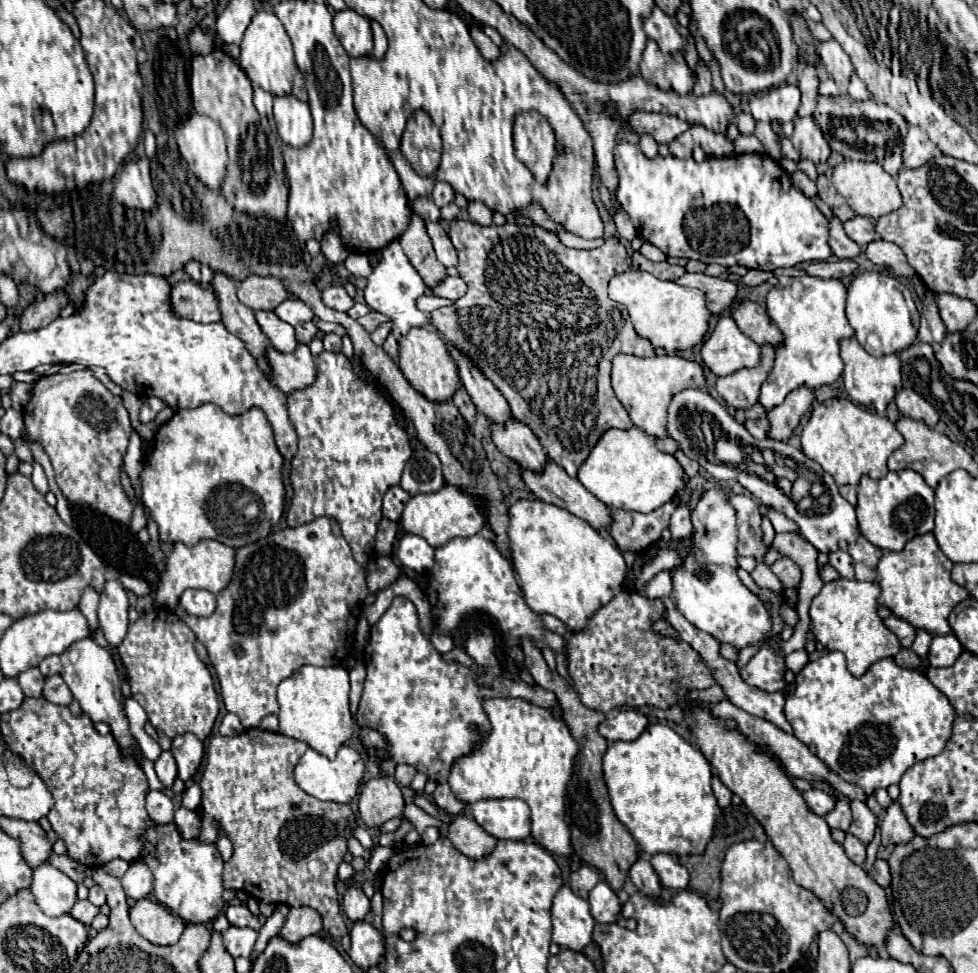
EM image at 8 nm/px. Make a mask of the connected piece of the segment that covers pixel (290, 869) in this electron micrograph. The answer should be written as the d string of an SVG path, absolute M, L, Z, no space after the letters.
M246 729L236 737L216 735L208 747L206 767L200 779L202 803L198 807L202 827L198 841L216 843L218 825L232 841L234 853L230 861L224 863L224 889L244 891L250 897L266 903L286 903L288 907L312 907L324 919L324 929L332 937L344 937L348 933L340 901L336 893L336 871L348 851L348 837L352 837L356 823L354 811L348 805L326 803L308 793L304 793L294 781L294 767L302 753L308 749L304 741L286 737L282 733Z

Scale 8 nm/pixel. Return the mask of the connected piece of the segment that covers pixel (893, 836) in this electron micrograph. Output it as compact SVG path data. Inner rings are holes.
M896 801L882 815L880 833L882 833L882 845L884 847L908 843L914 837L912 827L908 825L908 821L906 821L906 817L904 817L904 813Z

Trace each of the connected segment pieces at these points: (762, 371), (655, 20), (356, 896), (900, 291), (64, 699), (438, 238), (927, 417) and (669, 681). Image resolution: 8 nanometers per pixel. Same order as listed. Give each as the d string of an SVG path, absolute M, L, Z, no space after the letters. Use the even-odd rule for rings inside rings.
M764 345L762 347L762 361L754 369L740 369L732 375L718 377L716 389L726 401L728 407L734 409L750 409L758 401L760 385L768 377L768 373L774 367L774 347Z
M658 7L652 9L652 15L644 23L644 31L648 39L654 39L662 53L684 51L686 39L676 31L672 20Z
M348 887L344 893L344 901L342 901L342 909L348 915L350 921L362 921L366 917L366 913L370 911L370 901L364 895L362 889L358 887Z
M864 271L858 273L852 283L848 285L848 303L846 303L846 315L848 323L856 333L858 343L870 353L870 355L898 355L902 349L910 347L916 341L920 315L916 309L916 303L912 299L912 293L906 285L898 279L878 273L878 271ZM878 337L880 343L872 343L872 339Z
M52 675L52 677L46 677L46 683L44 683L44 697L52 703L58 703L58 705L70 705L74 701L68 685L64 683L64 679L60 675Z
M424 221L426 223L426 231L430 235L430 241L434 245L434 251L436 251L436 257L438 261L444 265L444 267L452 267L458 263L458 257L456 257L456 249L448 237L448 233L444 231L444 227L438 223L438 221Z
M900 389L894 401L896 401L898 411L902 415L912 417L912 419L922 419L930 427L934 427L938 423L936 409L924 397L920 397L916 391L912 391L912 389Z
M636 591L618 593L610 603L602 605L578 633L568 631L560 619L542 615L546 629L562 635L566 641L568 673L580 701L588 709L602 713L624 705L668 709L690 689L708 689L716 683L712 669L688 643L654 633L652 615L656 615L656 621L664 617L662 601L646 599Z

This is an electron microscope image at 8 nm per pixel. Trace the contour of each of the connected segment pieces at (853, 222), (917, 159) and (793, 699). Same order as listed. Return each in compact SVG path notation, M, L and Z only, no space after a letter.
M852 217L848 221L844 221L844 231L850 239L854 239L858 245L868 245L868 241L878 239L876 229L872 227L872 221L868 217Z
M910 127L904 141L904 167L914 169L932 159L932 141L920 127Z
M830 651L828 655L808 661L804 669L796 675L796 689L786 699L786 719L794 729L794 735L816 755L820 761L842 777L848 783L854 783L864 789L866 805L878 817L884 809L876 803L874 791L886 789L892 783L898 783L900 777L914 763L936 757L952 735L952 725L956 719L954 707L948 697L940 693L926 677L926 669L930 667L928 657L924 657L924 665L920 669L904 669L896 665L894 659L886 657L868 667L862 677L854 677L846 667L846 657L840 651Z

